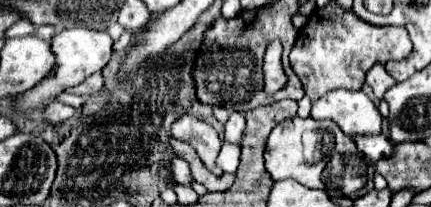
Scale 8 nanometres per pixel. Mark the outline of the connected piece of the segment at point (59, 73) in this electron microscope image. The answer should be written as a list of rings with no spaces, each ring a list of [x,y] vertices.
[[[64,29],[52,39],[52,51],[56,53],[56,67],[54,71],[32,91],[26,91],[22,95],[22,111],[32,111],[40,107],[46,99],[56,97],[58,93],[80,85],[84,79],[88,79],[92,73],[98,73],[106,67],[106,63],[112,57],[112,39],[106,31],[92,31],[92,29]]]

